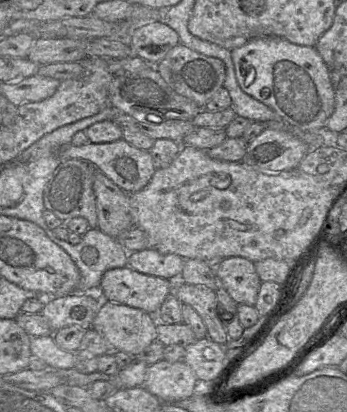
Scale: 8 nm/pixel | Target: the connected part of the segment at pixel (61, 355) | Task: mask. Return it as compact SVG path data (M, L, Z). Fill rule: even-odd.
M52 335L31 337L31 353L43 360L49 370L73 369L75 365L75 353L59 348Z

